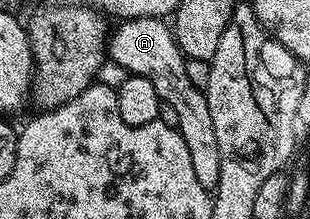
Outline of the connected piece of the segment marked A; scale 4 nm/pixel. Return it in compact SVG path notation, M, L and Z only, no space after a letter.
M158 17L156 19L126 19L124 21L118 22L116 24L118 27L114 26L112 28L111 34L107 40L107 55L110 60L114 59L119 66L122 67L122 72L138 75L139 77L147 77L147 81L151 81L151 85L155 85L155 93L159 93L162 104L166 107L170 107L173 111L173 118L175 120L175 126L178 131L180 131L183 141L187 141L187 149L191 153L191 165L195 169L195 177L199 177L199 185L208 187L210 189L216 188L217 182L219 181L219 141L215 141L215 125L211 122L211 109L207 105L207 97L205 96L204 90L195 85L191 85L191 80L187 77L187 65L185 64L185 56L181 54L177 40L173 38L173 32L171 30L170 24L166 22L164 18Z

